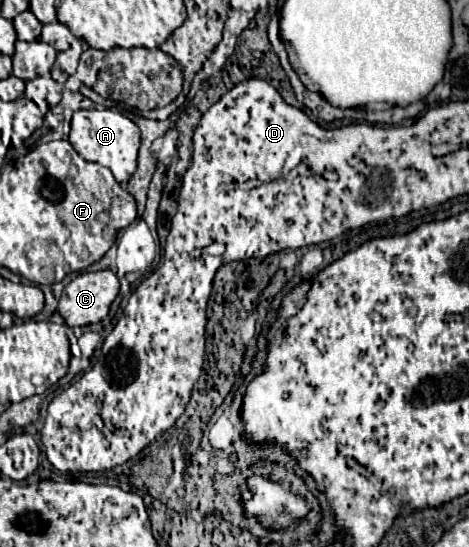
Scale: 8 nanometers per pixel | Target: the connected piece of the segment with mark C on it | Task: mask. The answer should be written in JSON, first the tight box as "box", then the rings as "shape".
{"box":[58,272,120,326],"shape":[[[82,272],[62,292],[58,312],[68,326],[90,326],[102,322],[118,296],[120,282],[114,272]]]}

